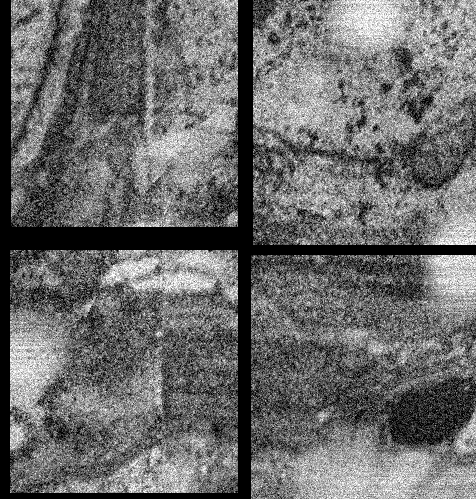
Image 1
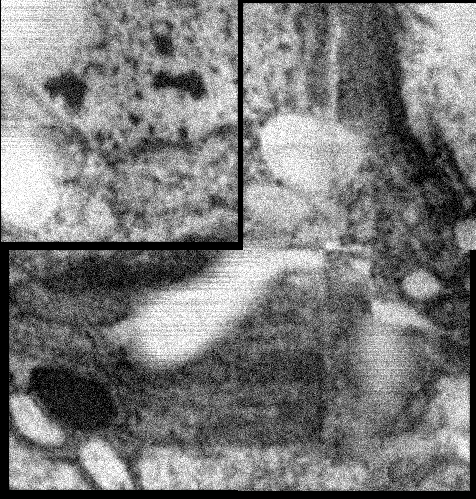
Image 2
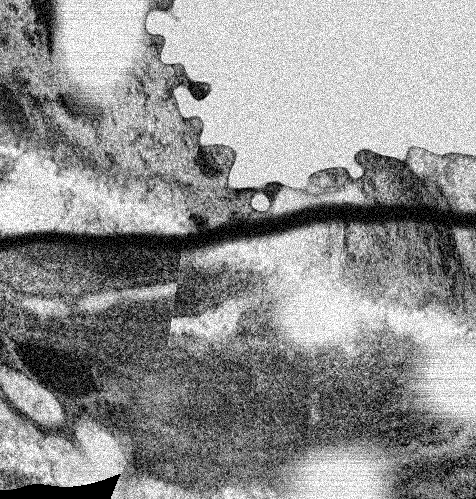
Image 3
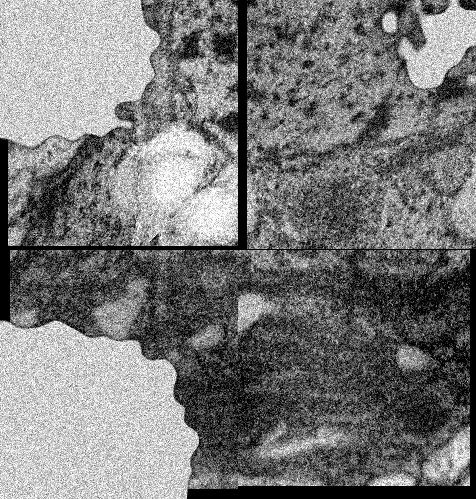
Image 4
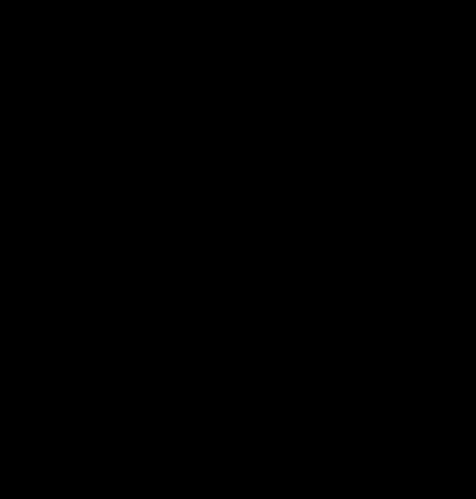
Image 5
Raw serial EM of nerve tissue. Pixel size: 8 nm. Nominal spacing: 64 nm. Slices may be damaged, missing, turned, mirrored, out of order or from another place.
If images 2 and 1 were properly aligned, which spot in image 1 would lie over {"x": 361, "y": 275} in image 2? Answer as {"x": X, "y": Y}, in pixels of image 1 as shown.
{"x": 125, "y": 280}

